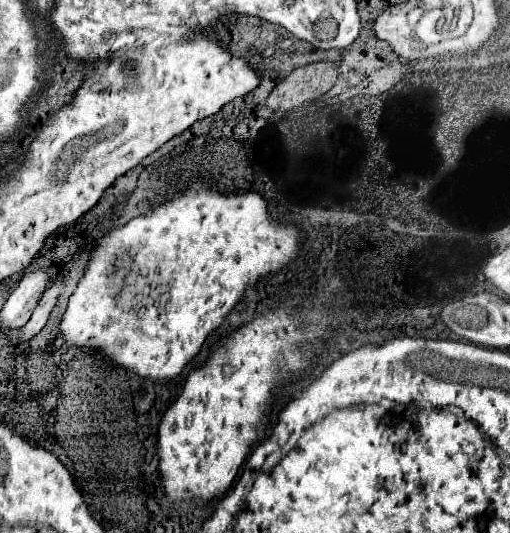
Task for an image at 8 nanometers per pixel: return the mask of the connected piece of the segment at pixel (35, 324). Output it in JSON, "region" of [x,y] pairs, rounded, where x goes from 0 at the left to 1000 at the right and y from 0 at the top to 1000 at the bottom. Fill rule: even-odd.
{"region":[[[106,531],[98,542],[90,542],[90,550],[86,550],[86,557],[78,561],[75,576],[67,580],[59,602],[39,617],[39,644],[59,640],[59,636],[90,610],[94,591],[98,591],[98,583],[102,583],[102,576],[110,572],[118,546],[122,546],[122,531]]]}

